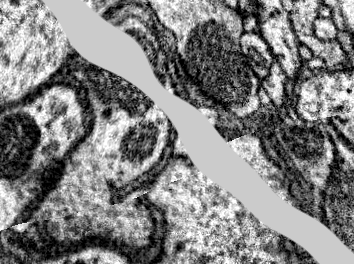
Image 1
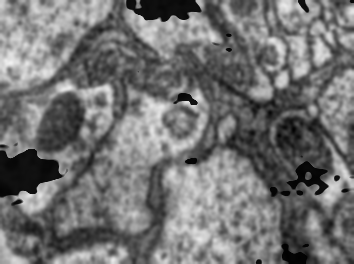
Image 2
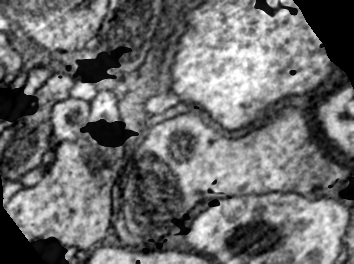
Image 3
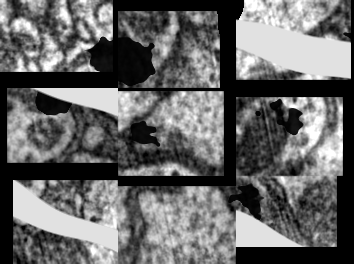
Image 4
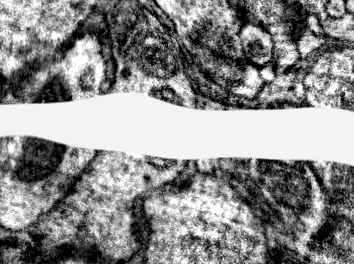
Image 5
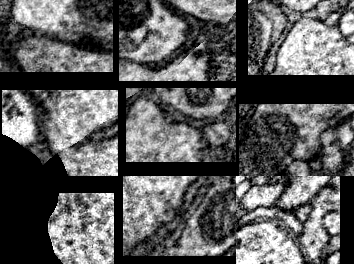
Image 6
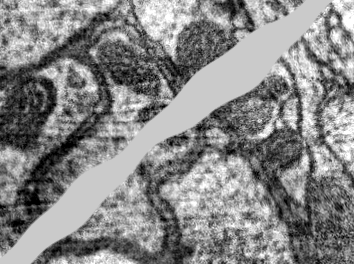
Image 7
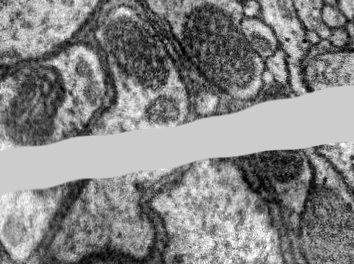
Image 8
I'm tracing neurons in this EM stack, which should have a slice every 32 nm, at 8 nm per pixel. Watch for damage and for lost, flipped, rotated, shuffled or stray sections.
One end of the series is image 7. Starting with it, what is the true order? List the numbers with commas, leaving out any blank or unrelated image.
7, 8, 1, 6, 4, 5, 2, 3

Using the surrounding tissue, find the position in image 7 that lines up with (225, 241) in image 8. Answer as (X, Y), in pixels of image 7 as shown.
(235, 231)

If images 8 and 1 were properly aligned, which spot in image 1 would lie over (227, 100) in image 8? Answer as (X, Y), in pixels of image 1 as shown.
(226, 118)

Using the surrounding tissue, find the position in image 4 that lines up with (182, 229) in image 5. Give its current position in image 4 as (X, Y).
(169, 238)

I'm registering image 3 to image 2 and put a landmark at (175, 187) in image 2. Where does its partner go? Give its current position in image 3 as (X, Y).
(237, 110)

